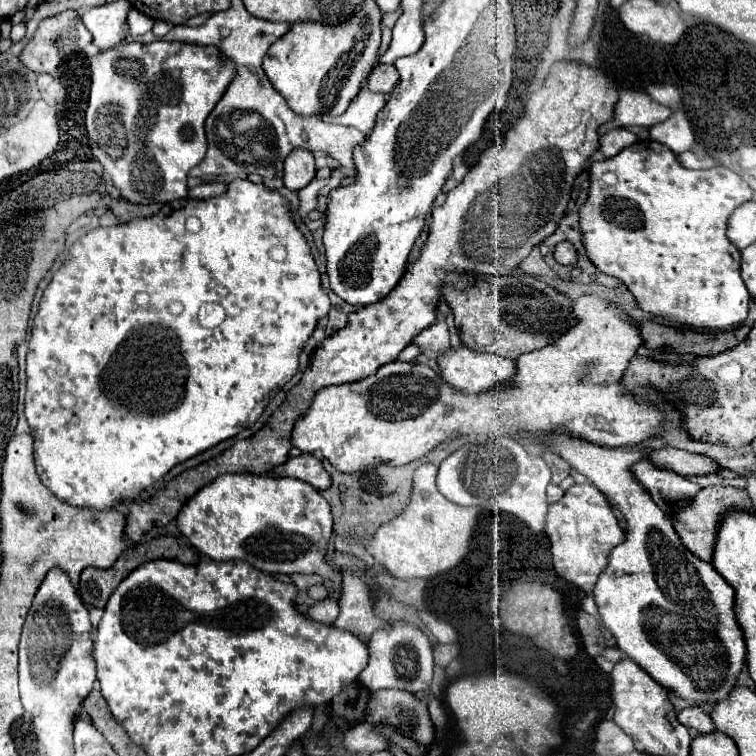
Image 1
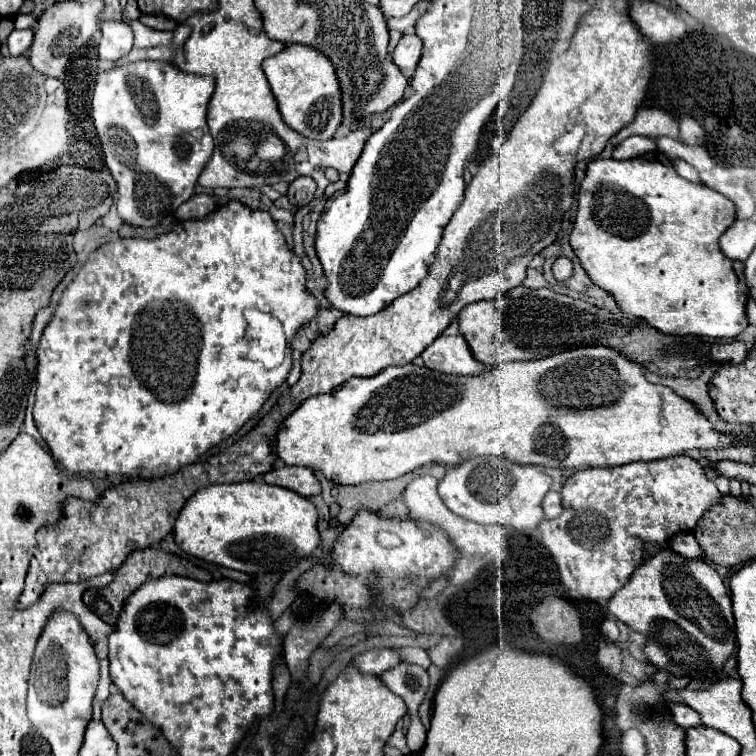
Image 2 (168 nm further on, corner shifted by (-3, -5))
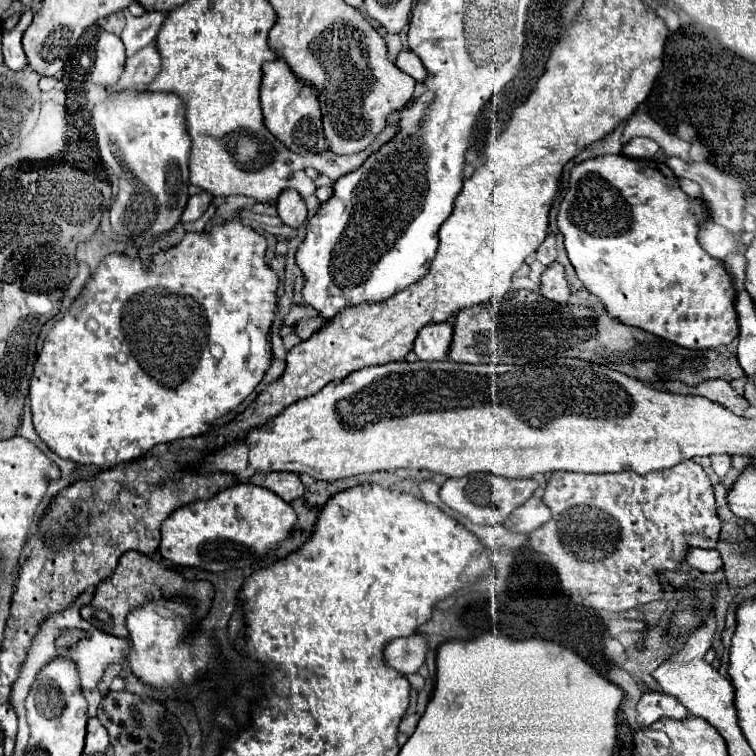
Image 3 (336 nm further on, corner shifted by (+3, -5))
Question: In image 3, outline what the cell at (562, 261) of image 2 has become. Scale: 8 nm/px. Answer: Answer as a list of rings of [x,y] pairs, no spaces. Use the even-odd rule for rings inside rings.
[[[553,262],[541,274],[541,296],[557,304],[565,304],[569,298],[569,284],[565,280],[565,270],[561,264]]]

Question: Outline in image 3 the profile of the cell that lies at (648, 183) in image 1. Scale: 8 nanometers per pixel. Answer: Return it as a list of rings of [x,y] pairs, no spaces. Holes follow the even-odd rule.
[[[605,154],[605,156],[597,156],[597,158],[589,158],[585,162],[579,162],[571,168],[571,178],[569,178],[569,188],[567,194],[561,200],[561,208],[557,214],[557,226],[565,236],[565,250],[567,256],[577,272],[577,278],[585,284],[585,288],[595,294],[605,310],[621,320],[623,324],[641,328],[649,334],[655,334],[663,340],[669,340],[677,346],[683,348],[691,348],[691,350],[709,350],[709,348],[719,348],[723,344],[731,344],[733,338],[739,334],[739,326],[737,326],[737,314],[735,314],[735,286],[733,280],[729,278],[729,274],[723,268],[721,260],[711,258],[705,250],[701,250],[701,244],[697,242],[697,226],[707,218],[705,212],[705,204],[701,200],[689,198],[681,188],[677,178],[673,176],[673,172],[657,160],[635,160],[635,158],[627,158],[623,154]]]

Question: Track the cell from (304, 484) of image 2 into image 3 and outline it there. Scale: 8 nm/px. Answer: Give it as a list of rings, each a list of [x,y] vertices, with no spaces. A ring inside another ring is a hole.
[[[269,472],[269,474],[257,474],[249,480],[255,486],[263,486],[271,492],[275,492],[279,498],[283,498],[285,502],[293,502],[295,498],[303,496],[303,484],[299,480],[297,474],[289,474],[289,472]]]

